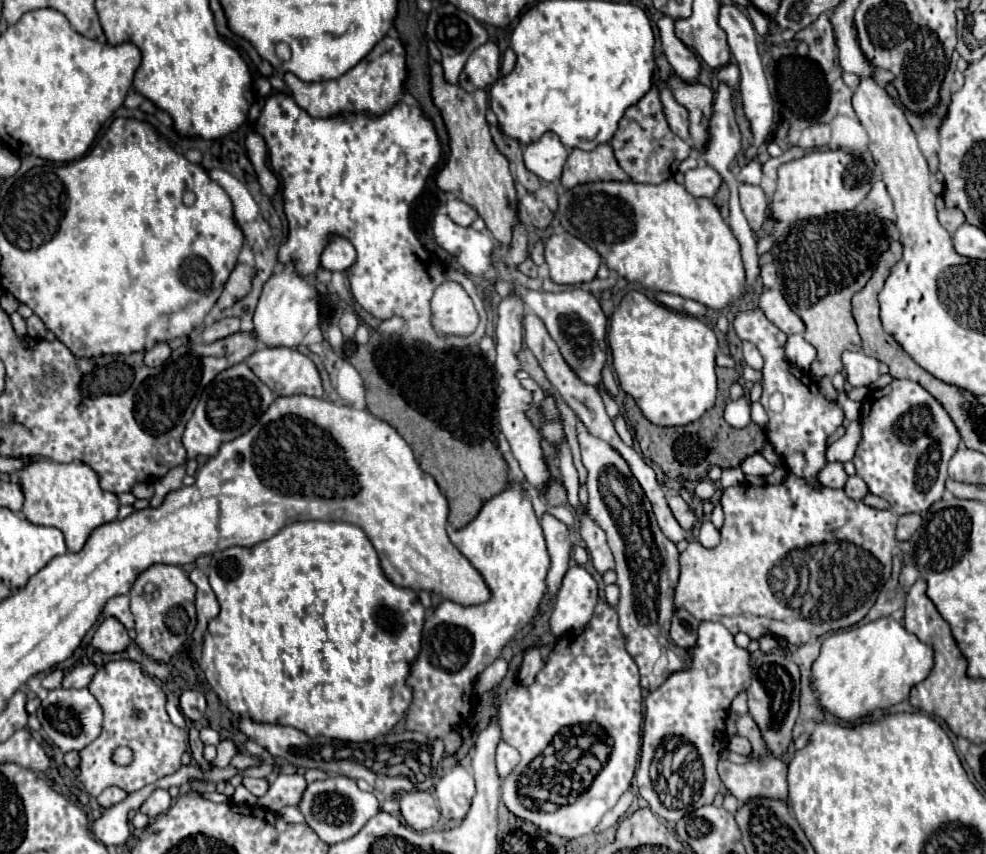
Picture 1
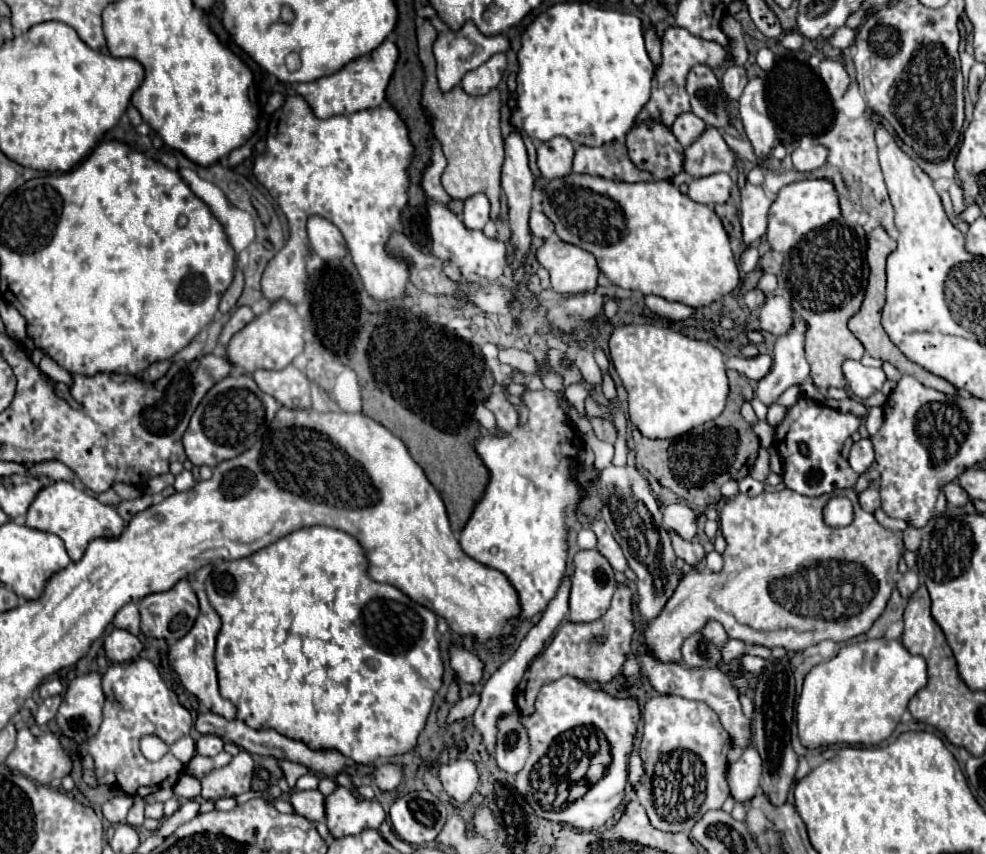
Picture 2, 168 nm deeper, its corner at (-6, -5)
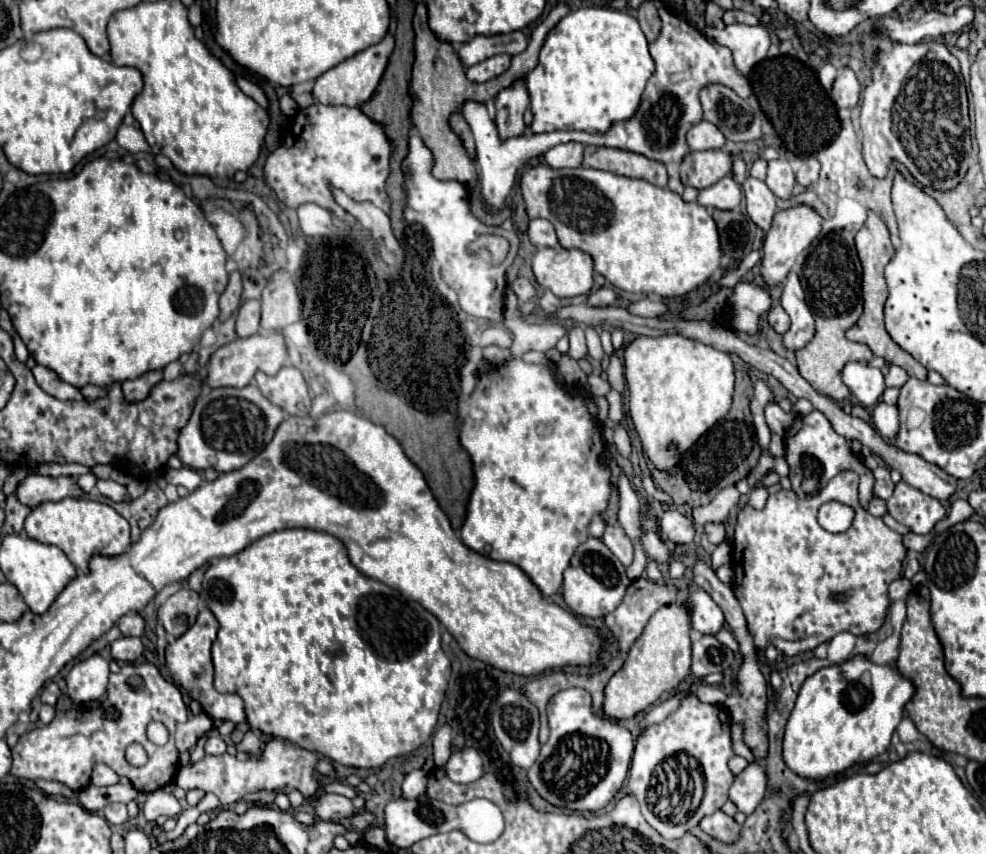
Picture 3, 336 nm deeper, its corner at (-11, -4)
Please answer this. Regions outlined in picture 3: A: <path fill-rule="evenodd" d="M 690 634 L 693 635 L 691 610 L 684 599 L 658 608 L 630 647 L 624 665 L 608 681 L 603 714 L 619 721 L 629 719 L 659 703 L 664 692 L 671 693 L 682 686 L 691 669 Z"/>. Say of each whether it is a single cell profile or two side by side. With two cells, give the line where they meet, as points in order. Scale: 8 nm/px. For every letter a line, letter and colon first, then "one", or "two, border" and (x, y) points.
A: one

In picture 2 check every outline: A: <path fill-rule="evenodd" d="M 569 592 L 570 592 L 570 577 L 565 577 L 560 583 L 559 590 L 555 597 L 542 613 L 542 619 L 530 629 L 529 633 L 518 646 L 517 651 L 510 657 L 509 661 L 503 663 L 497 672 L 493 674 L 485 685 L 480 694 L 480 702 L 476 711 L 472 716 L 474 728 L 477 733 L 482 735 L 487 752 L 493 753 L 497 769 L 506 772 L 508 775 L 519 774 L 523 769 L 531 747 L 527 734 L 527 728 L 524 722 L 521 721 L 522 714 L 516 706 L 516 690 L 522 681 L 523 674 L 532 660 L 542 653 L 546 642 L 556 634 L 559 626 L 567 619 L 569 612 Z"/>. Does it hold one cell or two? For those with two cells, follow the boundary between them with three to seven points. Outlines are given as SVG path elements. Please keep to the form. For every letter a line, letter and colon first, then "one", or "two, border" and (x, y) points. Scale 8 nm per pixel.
A: two, border (517, 710), (514, 709), (503, 714), (496, 721), (493, 752)

